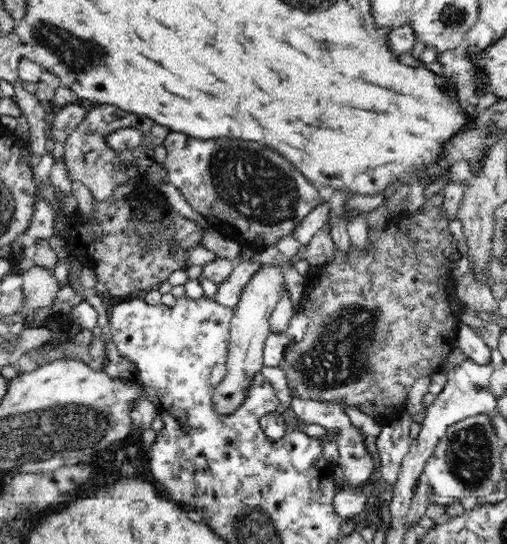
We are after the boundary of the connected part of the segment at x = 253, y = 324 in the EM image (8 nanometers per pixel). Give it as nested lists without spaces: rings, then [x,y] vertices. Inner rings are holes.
[[[262,264],[262,268],[256,270],[254,276],[248,280],[248,284],[242,288],[242,296],[238,304],[233,307],[226,376],[216,386],[212,396],[212,404],[218,414],[234,414],[235,410],[244,406],[253,383],[261,377],[262,367],[265,366],[263,360],[265,341],[271,334],[270,317],[284,292],[282,270],[285,269],[281,269],[280,265]]]

